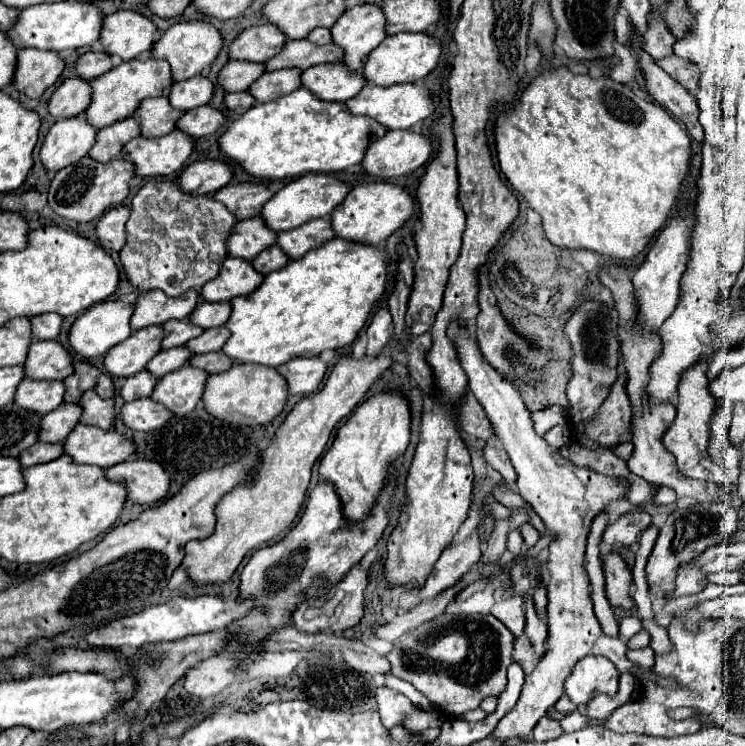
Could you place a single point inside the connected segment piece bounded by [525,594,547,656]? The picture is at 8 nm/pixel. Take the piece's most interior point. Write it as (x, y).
(536, 631)

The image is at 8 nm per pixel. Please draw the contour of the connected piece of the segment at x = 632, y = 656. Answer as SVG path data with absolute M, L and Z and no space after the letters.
M647 646L647 648L643 648L643 650L627 652L627 658L629 658L635 666L639 666L639 670L643 672L643 670L647 670L647 668L653 666L653 662L655 662L655 652Z

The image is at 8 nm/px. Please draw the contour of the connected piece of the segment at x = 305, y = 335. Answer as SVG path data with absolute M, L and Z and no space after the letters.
M343 238L325 242L323 246L307 252L303 258L291 260L283 270L267 274L259 290L253 294L231 300L233 314L225 324L231 330L231 338L223 346L223 352L235 362L253 362L277 368L279 364L285 364L297 356L311 358L319 356L327 348L349 346L387 290L387 266L389 256L379 246L351 244Z

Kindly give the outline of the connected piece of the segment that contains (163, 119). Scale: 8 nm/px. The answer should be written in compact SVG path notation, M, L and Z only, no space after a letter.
M147 98L141 102L137 114L141 124L141 136L165 136L175 130L177 110L167 104L167 98Z

